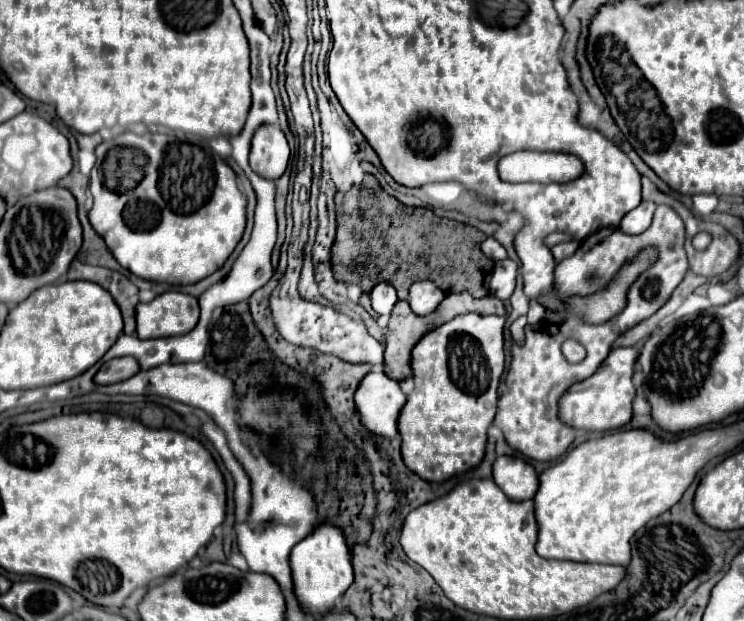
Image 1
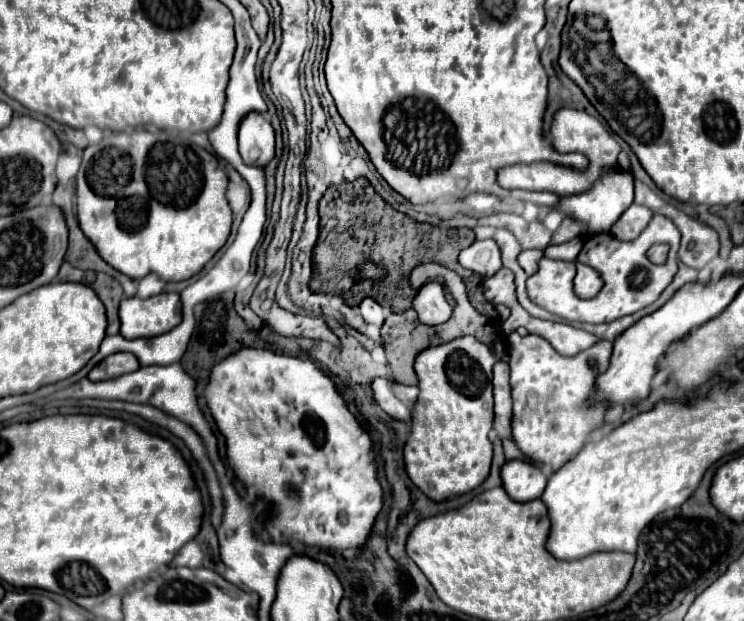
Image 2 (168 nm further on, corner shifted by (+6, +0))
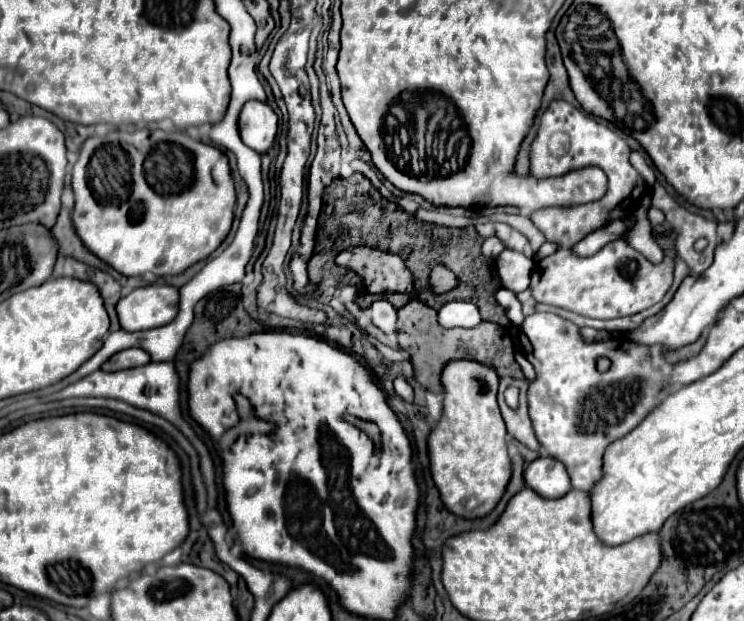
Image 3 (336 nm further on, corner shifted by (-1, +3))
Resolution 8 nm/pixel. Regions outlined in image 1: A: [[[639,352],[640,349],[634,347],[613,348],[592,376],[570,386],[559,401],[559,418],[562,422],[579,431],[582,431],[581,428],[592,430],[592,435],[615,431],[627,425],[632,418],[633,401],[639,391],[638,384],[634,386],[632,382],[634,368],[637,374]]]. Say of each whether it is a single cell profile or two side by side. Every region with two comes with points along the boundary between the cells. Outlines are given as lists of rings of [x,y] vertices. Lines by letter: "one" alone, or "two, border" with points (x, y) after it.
A: one

